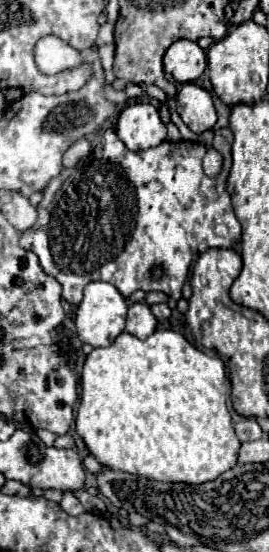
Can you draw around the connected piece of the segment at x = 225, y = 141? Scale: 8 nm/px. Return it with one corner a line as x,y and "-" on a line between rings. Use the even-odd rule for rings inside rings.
229,128
215,130
213,148
223,156
223,168
215,178
203,172
203,156
207,148
199,142
161,142
155,148
131,152
115,134
115,130
99,130
93,140
93,154
81,160
75,168
65,168
53,178
43,192
43,202
37,206
39,220
33,230
21,234
21,246
39,256
41,268
63,286
63,300
77,306
83,288
89,282
109,282
125,298
135,290
165,292
179,300
181,286
189,276
193,258
209,248
233,248
241,238
241,224
233,214
231,196
225,190
225,180
231,168
233,134
-
157,264
163,268
161,280
149,278
149,268

